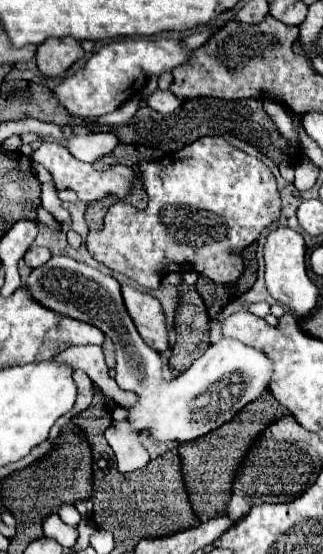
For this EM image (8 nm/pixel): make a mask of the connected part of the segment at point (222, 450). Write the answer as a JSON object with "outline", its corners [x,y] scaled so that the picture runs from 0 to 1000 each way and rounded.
{"outline":[[[836,706],[811,709],[793,724],[768,727],[718,760],[687,767],[681,774],[644,782],[638,789],[619,789],[613,796],[594,800],[557,800],[551,818],[563,832],[563,857],[576,861],[576,886],[594,908],[594,919],[607,933],[632,944],[644,937],[700,930],[700,912],[712,904],[712,883],[718,883],[718,865],[724,850],[737,847],[755,818],[768,814],[774,800],[799,782],[811,782],[842,760],[892,749],[892,738],[867,731]]]}

